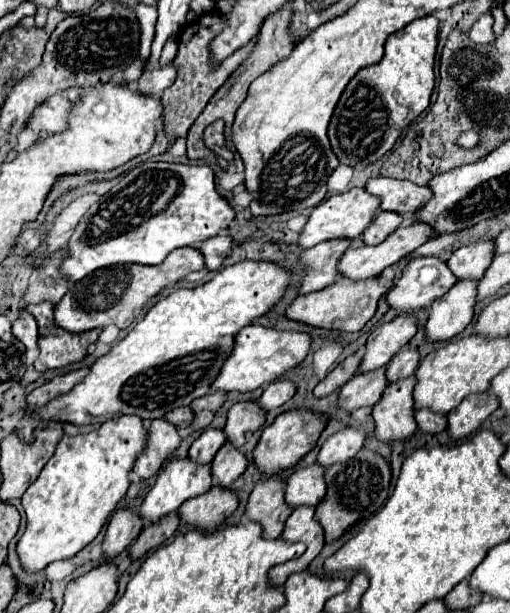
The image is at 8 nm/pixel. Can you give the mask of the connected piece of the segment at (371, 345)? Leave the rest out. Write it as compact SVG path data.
M406 313L374 329L366 343L366 353L360 363L360 373L386 365L414 335L416 335L416 319L414 315Z

